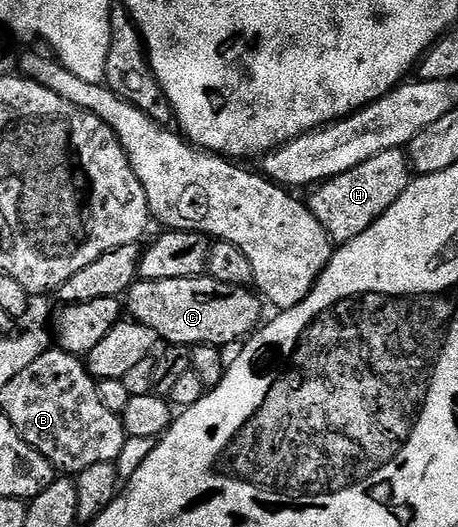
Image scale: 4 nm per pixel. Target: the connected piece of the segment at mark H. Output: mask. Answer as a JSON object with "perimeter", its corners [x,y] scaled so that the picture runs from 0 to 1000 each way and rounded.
{"perimeter":[[[849,283],[786,309],[786,317],[769,317],[769,324],[751,324],[751,332],[701,345],[679,364],[688,366],[672,374],[672,387],[690,416],[699,416],[707,438],[716,438],[723,459],[753,461],[803,438],[803,431],[812,431],[812,423],[821,423],[821,416],[882,370],[897,342],[893,296],[878,283]]]}

